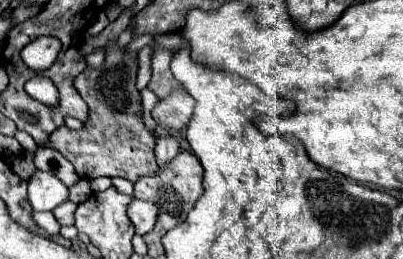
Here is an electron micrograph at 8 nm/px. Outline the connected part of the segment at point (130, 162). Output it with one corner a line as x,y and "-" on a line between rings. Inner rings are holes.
110,43
106,47
106,63
98,69
84,69
76,79
74,87
88,105
88,121
80,131
58,127
48,139
48,147
60,151
76,169
80,179
96,177
124,177
138,179
154,175
158,171
154,159
156,137
146,131
140,115
140,93
136,89
138,65
124,55
124,49

